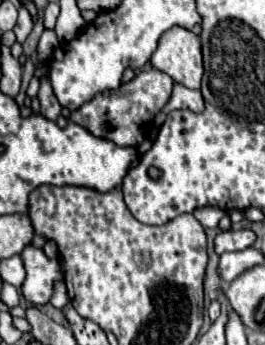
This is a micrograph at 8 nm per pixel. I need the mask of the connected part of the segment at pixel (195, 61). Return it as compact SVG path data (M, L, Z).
M182 27L168 29L160 37L150 63L154 69L170 75L176 83L198 89L204 73L200 37Z

